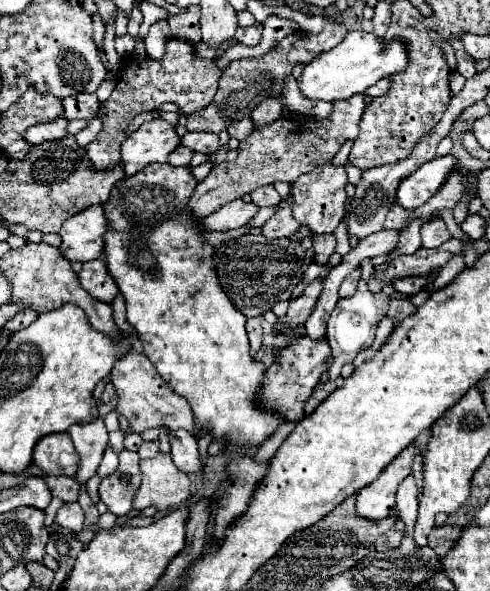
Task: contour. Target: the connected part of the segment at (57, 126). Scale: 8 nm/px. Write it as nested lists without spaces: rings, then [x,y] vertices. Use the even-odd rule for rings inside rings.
[[[56,118],[52,122],[40,122],[40,124],[30,126],[22,136],[30,146],[36,146],[36,144],[42,144],[48,140],[64,138],[66,134],[68,134],[66,132],[66,118]]]

